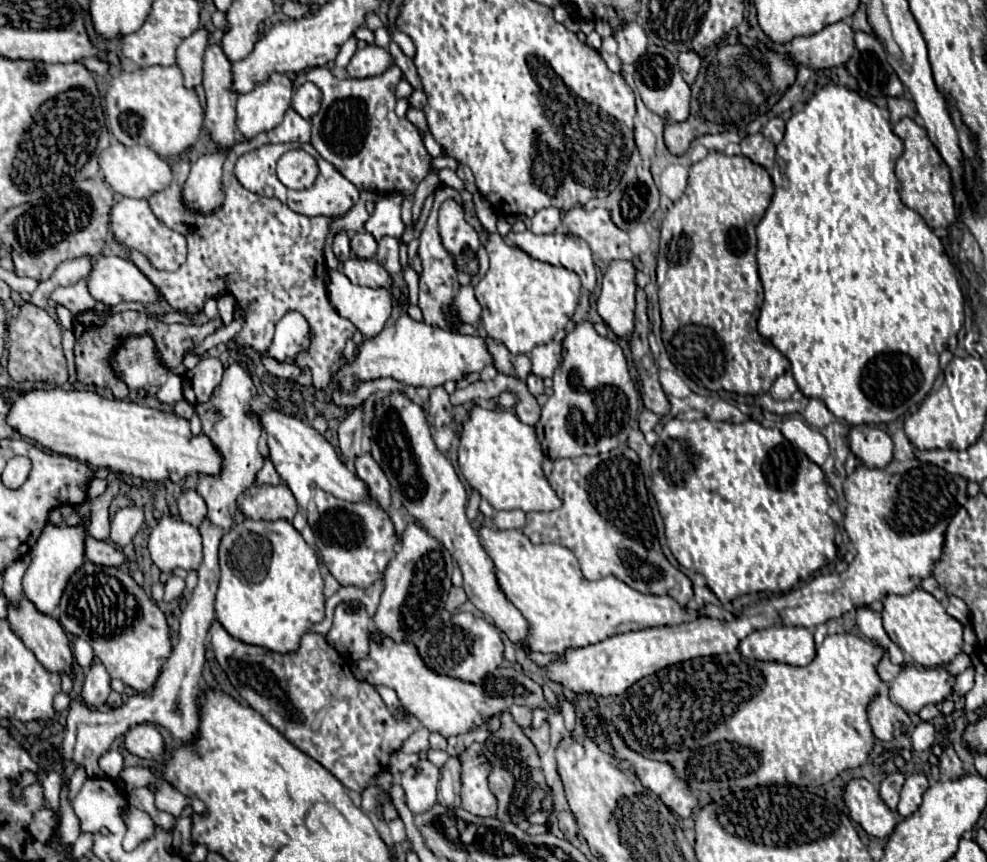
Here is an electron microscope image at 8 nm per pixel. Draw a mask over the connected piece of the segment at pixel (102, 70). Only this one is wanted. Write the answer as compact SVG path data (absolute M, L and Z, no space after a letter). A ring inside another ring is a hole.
M94 57L94 59L84 59L82 63L84 63L90 71L94 71L94 73L98 73L98 75L102 75L102 77L108 73L108 67L110 67L108 63L104 63L104 61L96 59L96 57Z

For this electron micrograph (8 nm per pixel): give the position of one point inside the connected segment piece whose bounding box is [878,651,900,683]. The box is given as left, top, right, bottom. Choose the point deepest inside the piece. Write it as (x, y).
(887, 671)

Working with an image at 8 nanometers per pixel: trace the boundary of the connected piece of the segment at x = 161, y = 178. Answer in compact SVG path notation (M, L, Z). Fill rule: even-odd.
M114 143L108 149L100 153L100 171L104 177L104 183L110 185L112 191L124 195L124 197L138 197L138 199L150 199L154 193L168 187L172 181L172 171L166 161L162 161L152 149L148 147L124 147L122 143Z

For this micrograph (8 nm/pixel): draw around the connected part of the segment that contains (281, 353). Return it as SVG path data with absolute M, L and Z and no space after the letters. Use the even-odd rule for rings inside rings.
M292 311L284 315L276 325L274 341L268 353L276 361L292 363L294 357L308 347L308 343L310 343L310 327L302 315L296 315L296 311Z

